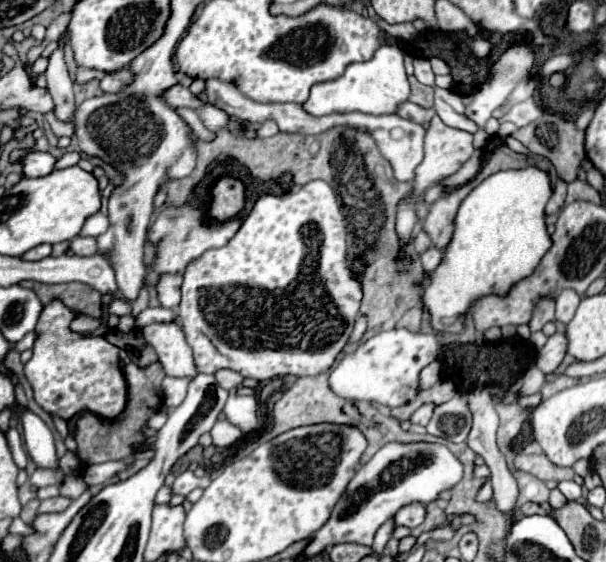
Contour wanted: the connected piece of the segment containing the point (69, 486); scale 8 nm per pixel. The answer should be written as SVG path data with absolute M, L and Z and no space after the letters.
M68 475L68 477L64 477L64 481L60 485L60 495L68 497L68 499L78 499L86 489L88 489L88 485L82 481L80 475Z

